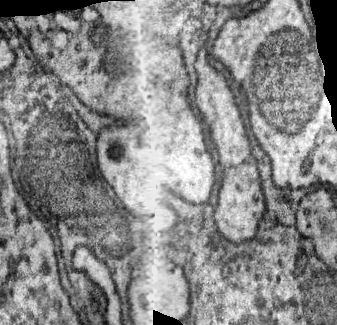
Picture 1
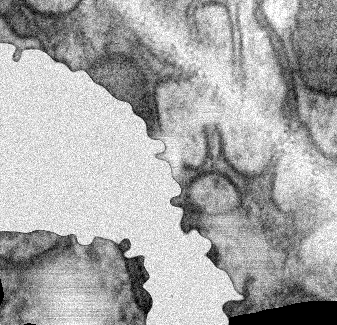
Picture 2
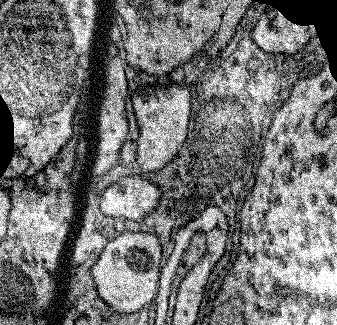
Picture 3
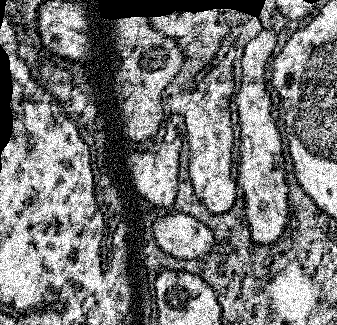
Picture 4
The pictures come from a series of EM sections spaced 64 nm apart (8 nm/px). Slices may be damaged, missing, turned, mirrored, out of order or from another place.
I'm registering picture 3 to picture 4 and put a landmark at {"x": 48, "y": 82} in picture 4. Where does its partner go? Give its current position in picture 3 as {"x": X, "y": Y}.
{"x": 307, "y": 72}

